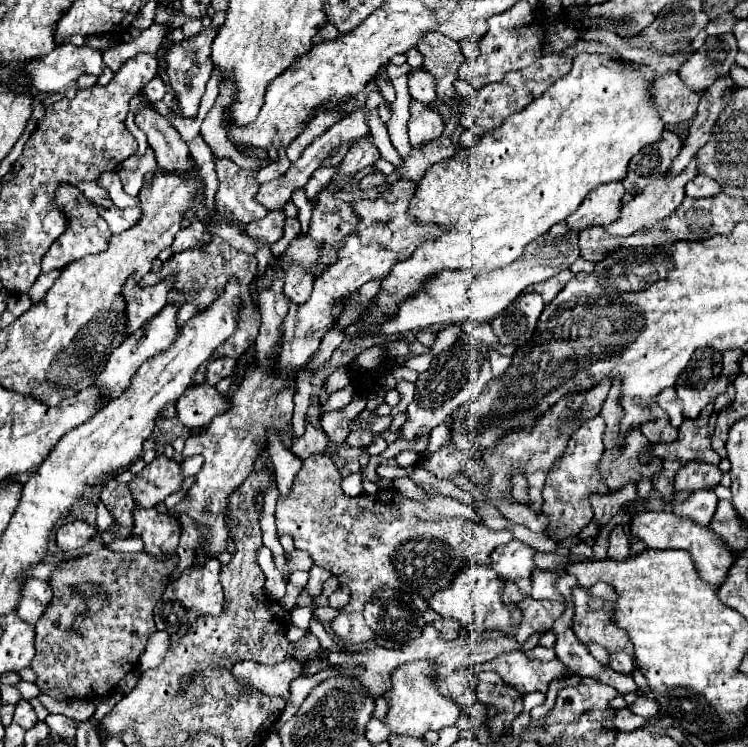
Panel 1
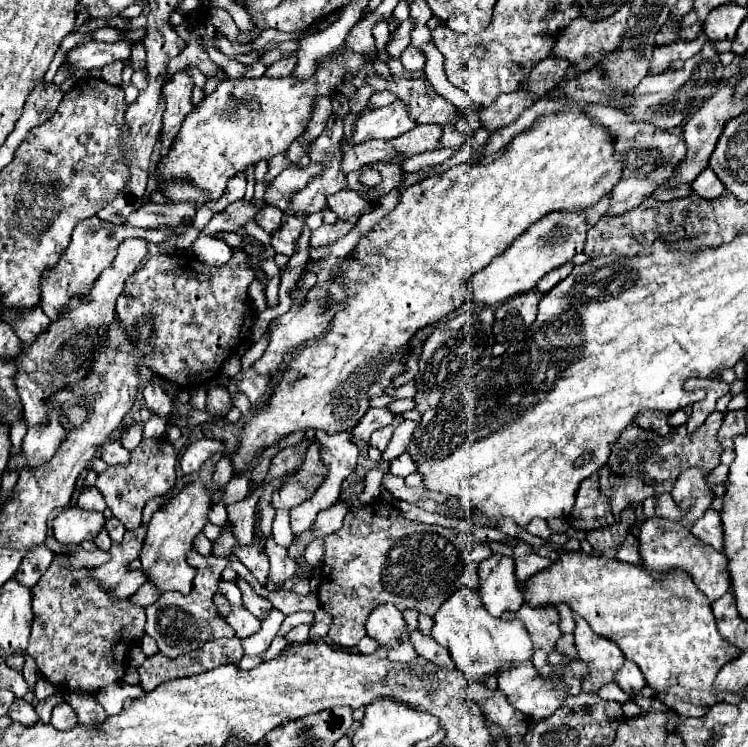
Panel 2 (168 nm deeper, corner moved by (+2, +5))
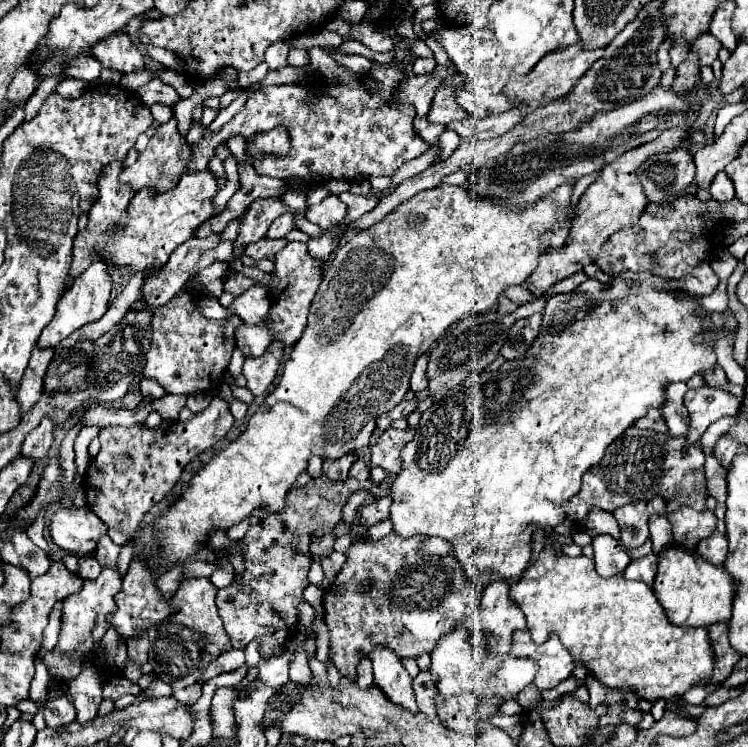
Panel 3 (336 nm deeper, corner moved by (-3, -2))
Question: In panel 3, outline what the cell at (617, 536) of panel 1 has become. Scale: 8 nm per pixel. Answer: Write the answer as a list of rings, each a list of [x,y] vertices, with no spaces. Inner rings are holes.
[[[648,554],[640,560],[632,560],[628,570],[624,572],[626,580],[640,580],[648,586],[654,584],[654,576],[656,576],[656,568],[658,568],[658,556]]]

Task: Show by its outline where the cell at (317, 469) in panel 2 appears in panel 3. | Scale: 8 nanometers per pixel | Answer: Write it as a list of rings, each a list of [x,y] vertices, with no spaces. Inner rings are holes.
[[[320,476],[302,488],[292,488],[282,512],[252,512],[248,532],[234,546],[234,550],[244,556],[244,574],[236,576],[230,586],[216,594],[216,606],[232,648],[244,650],[252,640],[258,640],[258,652],[262,658],[284,654],[284,648],[296,638],[296,622],[300,616],[298,604],[308,586],[308,570],[312,562],[312,536],[320,538],[336,528],[342,518],[340,508],[358,488],[362,488],[362,482],[354,478],[334,484],[326,476]]]

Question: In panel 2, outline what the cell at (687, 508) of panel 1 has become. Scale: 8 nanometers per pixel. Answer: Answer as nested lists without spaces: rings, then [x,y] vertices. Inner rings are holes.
[[[669,493],[657,495],[657,515],[665,517],[665,519],[671,519],[675,523],[679,523],[683,519],[683,515],[679,515],[679,505],[671,499]]]

